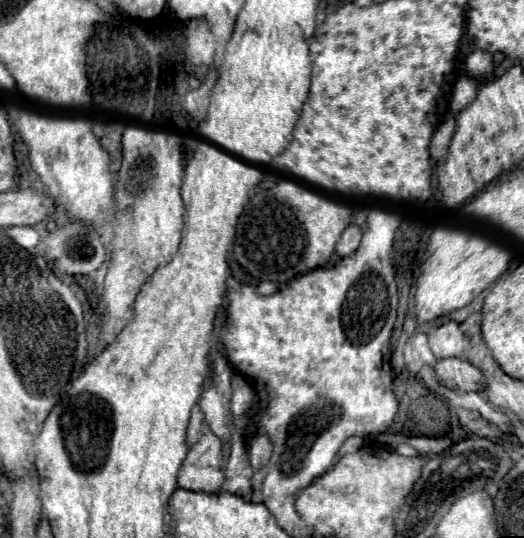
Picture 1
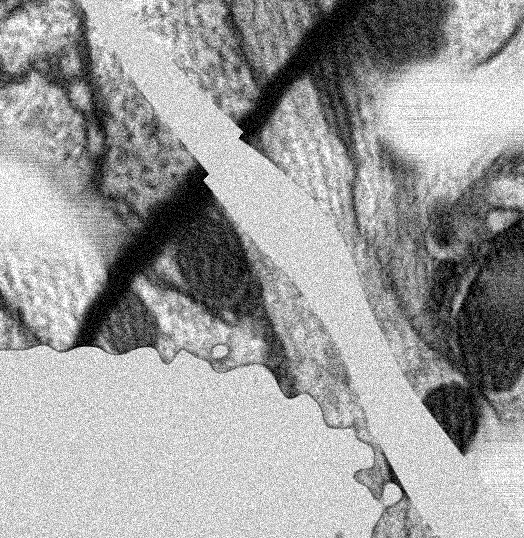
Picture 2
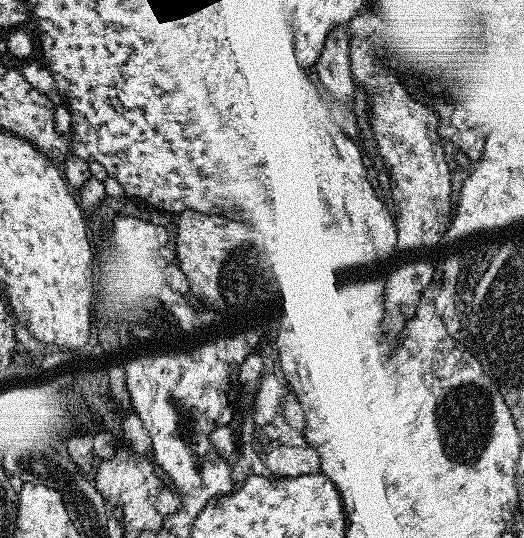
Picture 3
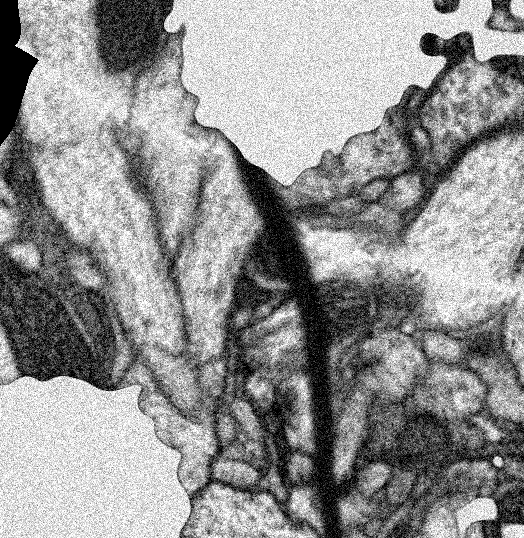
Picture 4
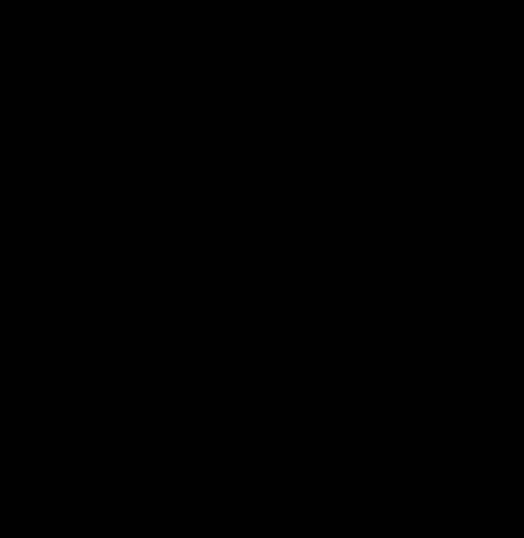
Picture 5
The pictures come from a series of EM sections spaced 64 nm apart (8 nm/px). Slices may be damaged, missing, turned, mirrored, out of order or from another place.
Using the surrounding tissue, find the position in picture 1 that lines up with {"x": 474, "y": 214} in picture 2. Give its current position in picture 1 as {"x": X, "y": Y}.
{"x": 51, "y": 233}

